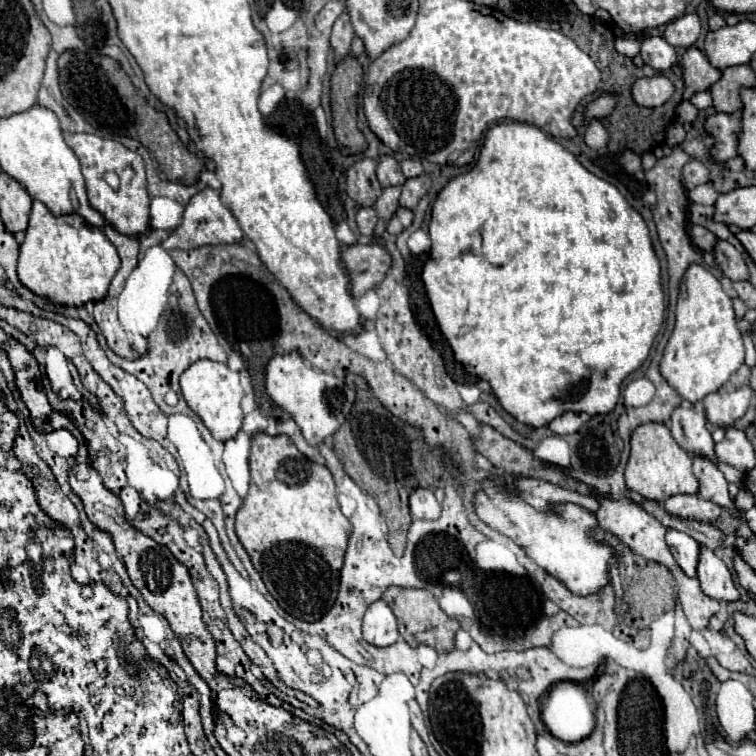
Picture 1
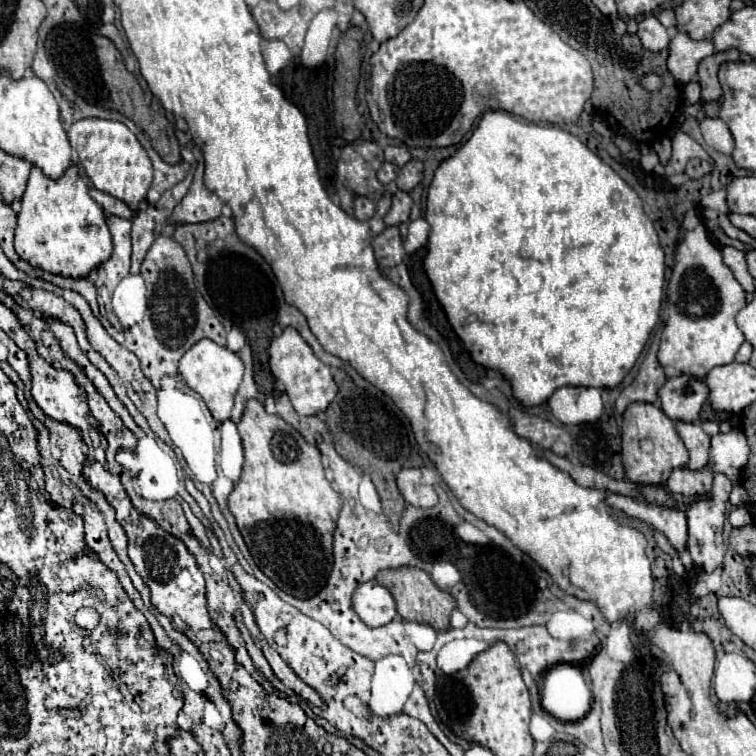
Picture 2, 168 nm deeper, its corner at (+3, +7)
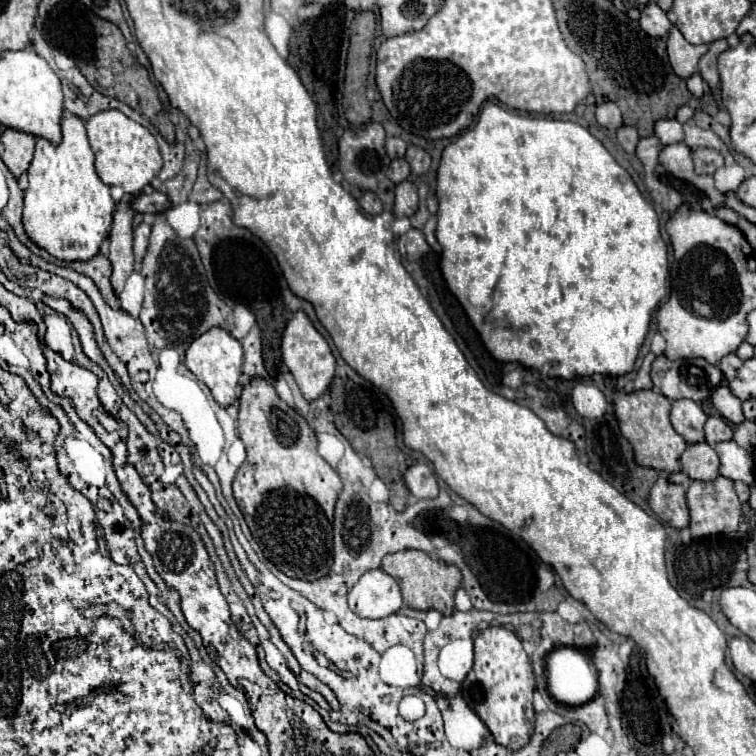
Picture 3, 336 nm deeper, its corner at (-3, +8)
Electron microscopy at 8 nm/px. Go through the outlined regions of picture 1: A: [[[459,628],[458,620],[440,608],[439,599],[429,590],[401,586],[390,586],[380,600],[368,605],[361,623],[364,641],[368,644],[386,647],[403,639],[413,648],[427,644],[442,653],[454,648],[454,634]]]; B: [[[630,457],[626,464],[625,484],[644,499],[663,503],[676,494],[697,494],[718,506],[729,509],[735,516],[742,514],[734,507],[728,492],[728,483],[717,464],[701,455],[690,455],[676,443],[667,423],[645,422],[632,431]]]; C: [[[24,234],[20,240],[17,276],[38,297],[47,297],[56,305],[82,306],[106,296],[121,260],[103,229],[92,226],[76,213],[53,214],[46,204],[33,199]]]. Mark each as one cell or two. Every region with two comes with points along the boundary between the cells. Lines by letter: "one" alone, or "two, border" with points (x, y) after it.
A: two, border (380, 599), (391, 609), (397, 620), (397, 629), (401, 638)
B: two, border (692, 456), (692, 472), (697, 480), (697, 493)
C: one

